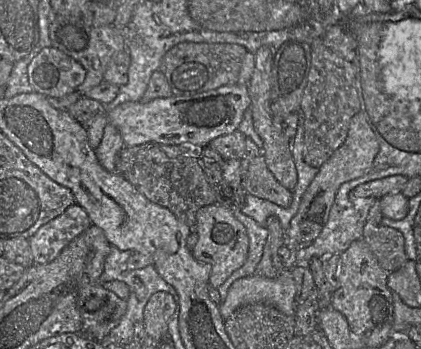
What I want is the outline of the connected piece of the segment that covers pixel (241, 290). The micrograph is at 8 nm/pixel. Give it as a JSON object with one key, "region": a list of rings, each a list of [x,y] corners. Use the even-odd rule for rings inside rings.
{"region":[[[283,270],[272,279],[253,274],[236,280],[226,299],[219,304],[219,311],[225,320],[238,308],[255,303],[267,304],[285,315],[295,316],[296,284],[291,270]]]}

